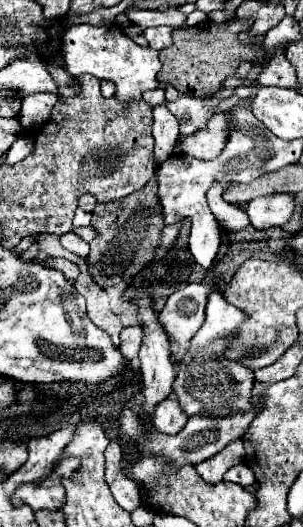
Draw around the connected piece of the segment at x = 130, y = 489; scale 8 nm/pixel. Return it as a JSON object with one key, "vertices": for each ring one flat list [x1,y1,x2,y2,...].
{"vertices":[[110,443,106,449,106,481,122,509,134,511,142,505,140,489,136,489,136,483,128,477,128,473,124,473,122,449,118,443]]}

